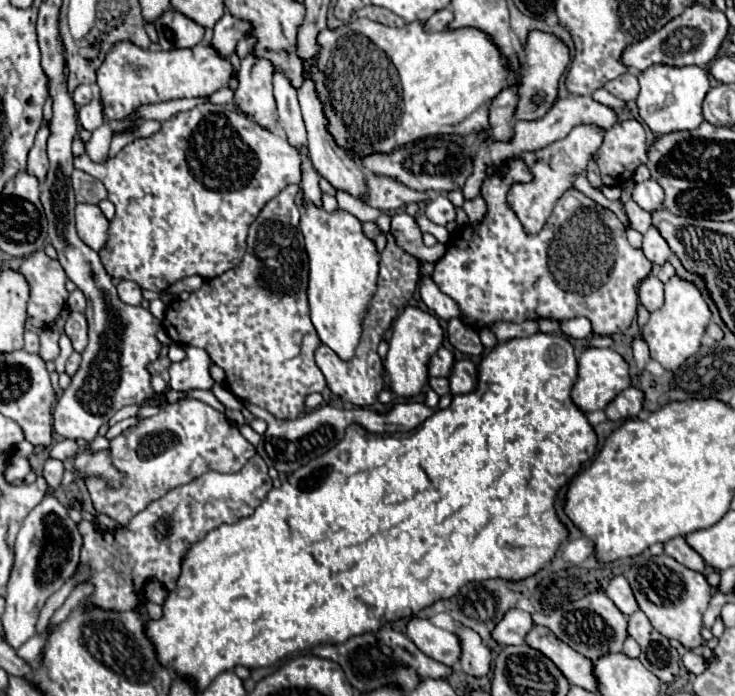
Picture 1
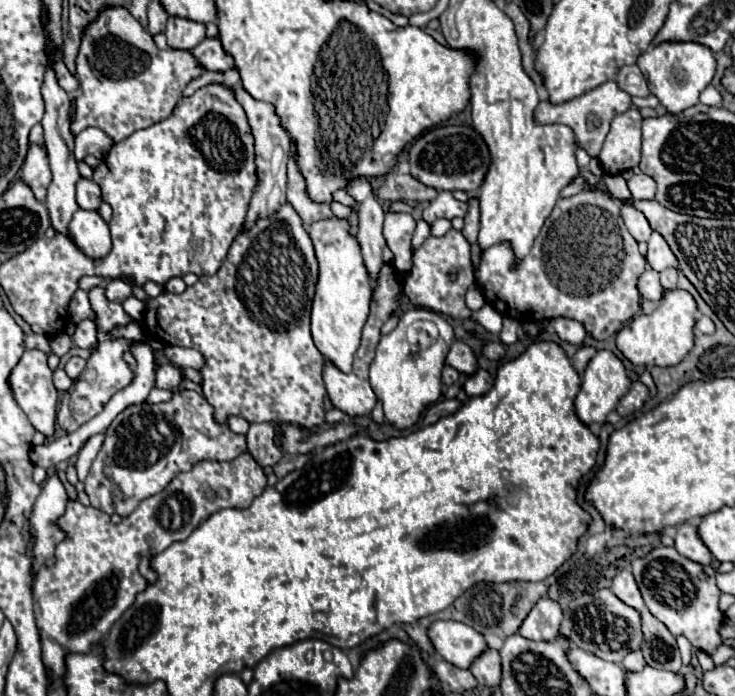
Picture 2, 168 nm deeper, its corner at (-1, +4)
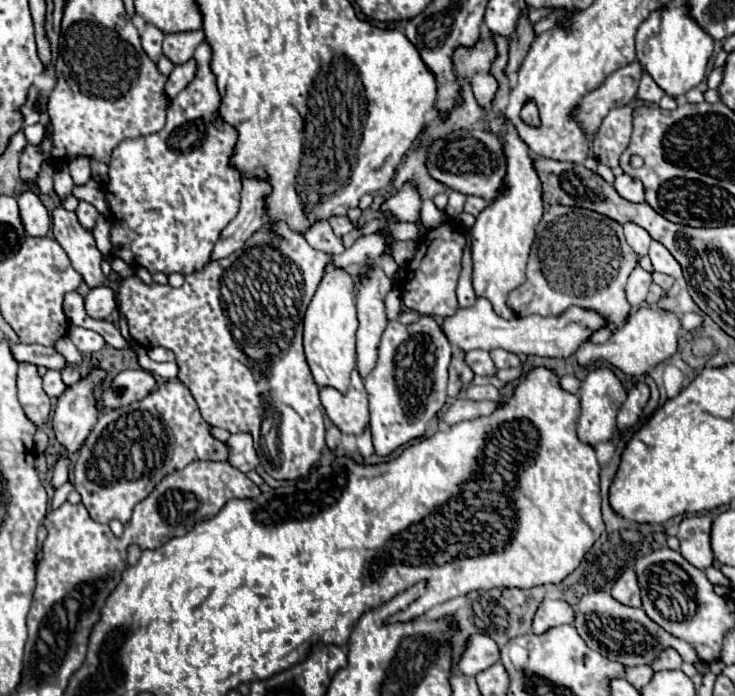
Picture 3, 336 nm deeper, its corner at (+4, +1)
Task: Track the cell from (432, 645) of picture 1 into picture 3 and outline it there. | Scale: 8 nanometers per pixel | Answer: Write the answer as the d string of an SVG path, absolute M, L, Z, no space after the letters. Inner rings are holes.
M472 635L468 649L464 651L458 663L458 669L464 675L478 675L480 671L488 669L498 661L500 661L500 651L494 639L490 639L488 635Z

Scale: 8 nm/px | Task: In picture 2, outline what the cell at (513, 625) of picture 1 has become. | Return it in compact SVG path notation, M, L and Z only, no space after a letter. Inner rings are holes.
M543 596L527 614L527 620L519 626L519 634L529 640L555 640L559 634L559 624L563 620L561 606Z

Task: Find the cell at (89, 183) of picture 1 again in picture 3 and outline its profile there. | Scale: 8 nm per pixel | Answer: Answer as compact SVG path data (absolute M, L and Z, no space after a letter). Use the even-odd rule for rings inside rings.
M80 201L78 209L76 209L76 215L78 215L80 225L82 225L86 231L92 231L92 229L94 229L96 217L98 217L98 211L94 209L94 205L90 205L90 203L86 203L86 201Z

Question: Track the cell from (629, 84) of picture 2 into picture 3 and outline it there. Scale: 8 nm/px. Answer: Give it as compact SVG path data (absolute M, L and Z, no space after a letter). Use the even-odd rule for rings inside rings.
M644 75L640 81L640 89L638 89L638 99L644 99L648 103L658 103L666 93L654 83L654 79L650 79L650 75Z

